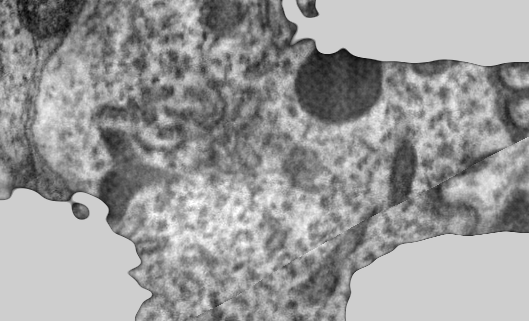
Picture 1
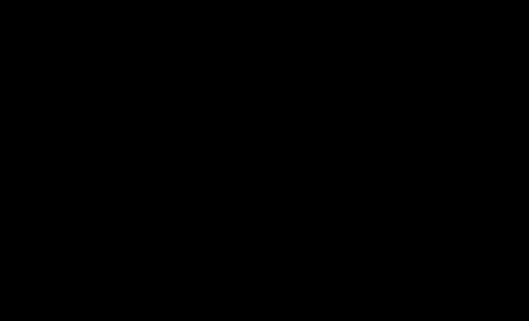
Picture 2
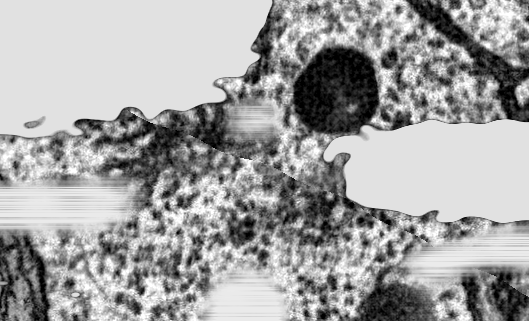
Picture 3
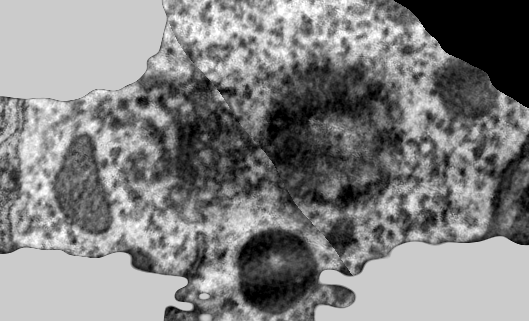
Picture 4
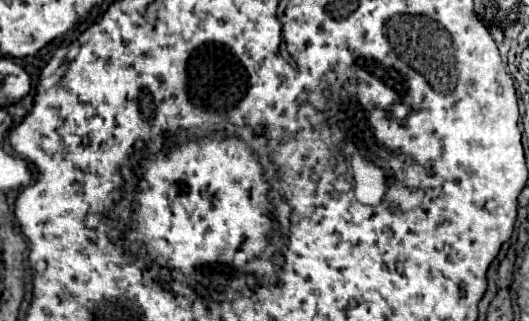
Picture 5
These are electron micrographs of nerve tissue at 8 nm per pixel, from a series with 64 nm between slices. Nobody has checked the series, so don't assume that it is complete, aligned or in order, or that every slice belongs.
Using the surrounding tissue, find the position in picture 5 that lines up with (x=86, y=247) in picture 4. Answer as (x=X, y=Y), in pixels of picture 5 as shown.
(x=386, y=1)

